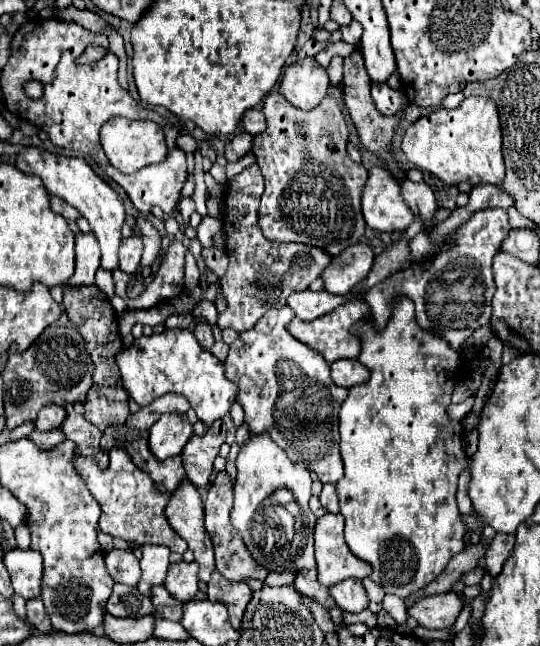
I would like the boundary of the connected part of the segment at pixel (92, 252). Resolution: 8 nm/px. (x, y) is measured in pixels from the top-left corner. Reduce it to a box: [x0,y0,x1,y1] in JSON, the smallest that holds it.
[68,234,100,284]

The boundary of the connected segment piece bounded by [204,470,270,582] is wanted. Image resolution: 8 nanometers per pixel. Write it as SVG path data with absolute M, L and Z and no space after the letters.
M218 472L210 490L208 490L208 496L206 496L206 514L204 514L204 520L206 520L206 530L212 538L212 544L214 544L214 554L218 556L218 572L230 580L230 582L242 582L246 578L258 578L258 580L264 580L270 572L268 568L260 568L260 564L256 564L256 560L252 560L252 556L248 556L248 548L244 548L244 540L240 540L240 534L236 532L236 528L232 528L232 520L230 520L230 512L232 512L232 480L228 476L228 472Z

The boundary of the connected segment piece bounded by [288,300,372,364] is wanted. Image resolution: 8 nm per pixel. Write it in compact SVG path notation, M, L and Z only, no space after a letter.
M362 300L362 302L346 302L346 304L342 304L340 308L336 308L332 314L320 316L320 318L310 320L310 322L306 322L306 320L296 320L296 318L294 318L294 320L288 324L288 332L290 332L296 340L308 344L310 348L316 348L316 352L320 352L320 354L326 358L326 362L332 364L334 360L340 360L340 358L358 358L362 344L360 344L360 338L356 338L356 336L350 334L350 328L352 328L354 324L362 322L362 320L368 320L370 316L372 316L372 314L370 314L370 308L368 308L368 304L366 304L364 300Z

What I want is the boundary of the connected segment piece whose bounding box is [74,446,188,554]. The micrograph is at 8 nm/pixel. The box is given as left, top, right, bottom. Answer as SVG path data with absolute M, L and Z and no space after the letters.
M116 446L110 450L110 466L104 470L98 468L98 464L90 458L76 458L76 470L80 472L80 476L84 478L88 490L92 492L92 496L98 500L98 504L102 506L102 516L100 516L100 530L108 532L110 536L122 538L122 540L134 540L136 544L144 546L144 544L162 544L168 546L172 552L184 554L186 552L186 542L170 528L166 516L164 516L164 508L170 500L168 492L160 492L152 478L136 468L136 464L132 462L132 458L128 456L128 452L122 446Z

